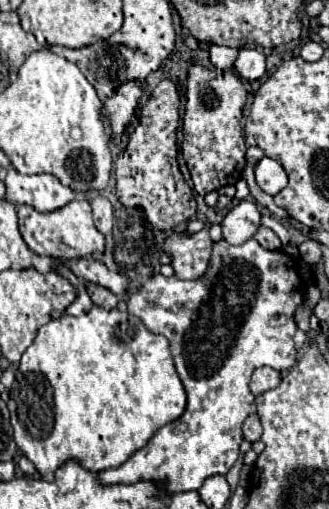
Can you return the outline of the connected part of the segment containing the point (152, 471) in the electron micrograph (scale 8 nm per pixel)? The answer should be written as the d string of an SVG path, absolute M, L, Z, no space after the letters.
M225 239L213 243L213 251L211 251L211 259L209 259L209 267L205 271L203 277L199 279L193 279L193 281L183 281L183 279L177 279L177 277L163 277L161 273L153 275L151 279L147 279L137 293L133 293L129 299L127 299L127 307L129 307L129 313L139 317L145 327L151 331L151 333L159 333L159 335L165 335L167 341L169 341L169 347L171 347L171 353L173 353L173 359L175 359L175 369L183 381L183 387L187 391L187 407L185 407L185 413L173 421L173 423L167 423L165 427L161 427L151 439L149 443L135 451L123 465L119 467L113 467L113 469L105 469L99 473L99 481L101 483L135 483L135 481L141 481L141 479L151 479L151 481L161 481L165 483L165 487L171 491L171 493L181 493L181 491L193 491L193 489L199 489L201 483L207 479L207 477L213 477L213 475L225 475L233 465L235 461L239 459L241 451L239 451L239 445L243 441L243 433L241 433L241 425L243 421L251 415L256 413L256 401L255 396L249 391L249 381L251 381L251 375L255 369L267 365L267 367L273 367L273 369L291 369L295 363L297 363L297 351L295 351L295 345L293 345L293 335L297 331L297 325L295 325L295 319L293 319L293 313L295 309L303 303L303 297L305 297L305 283L299 275L299 271L295 269L293 261L289 259L287 253L283 251L267 251L263 249L255 239L249 239L245 241L243 245L229 245Z

